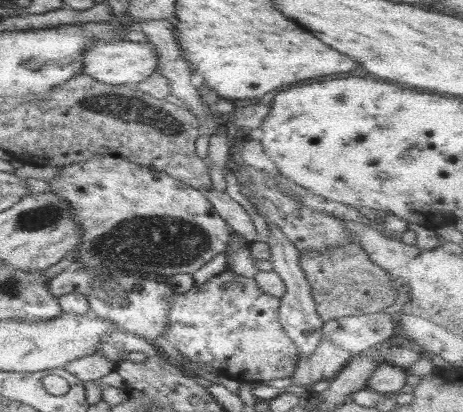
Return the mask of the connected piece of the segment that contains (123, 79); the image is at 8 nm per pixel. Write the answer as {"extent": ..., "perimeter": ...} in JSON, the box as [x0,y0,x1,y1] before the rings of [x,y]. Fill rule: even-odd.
{"extent":[82,38,158,86],"perimeter":[[[91,38],[83,53],[82,72],[105,84],[135,86],[158,72],[157,54],[149,42],[97,41],[97,38]]]}

